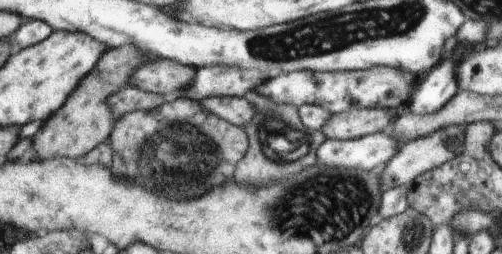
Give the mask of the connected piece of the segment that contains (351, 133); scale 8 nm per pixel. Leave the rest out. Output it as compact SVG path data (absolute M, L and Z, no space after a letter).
M352 108L343 113L331 114L320 131L326 139L357 139L390 130L395 117L396 113L386 109Z

